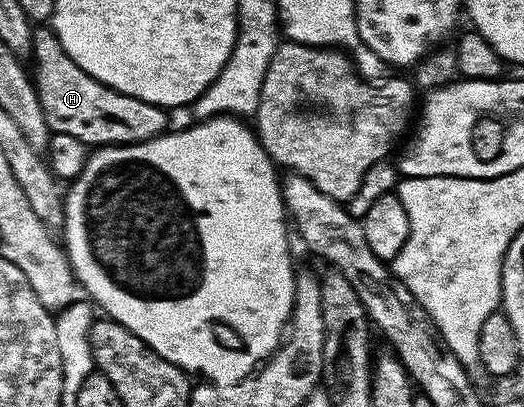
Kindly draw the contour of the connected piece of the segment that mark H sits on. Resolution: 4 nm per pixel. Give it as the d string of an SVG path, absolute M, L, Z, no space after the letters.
M40 27L32 34L31 56L36 56L36 73L34 69L34 84L36 94L42 105L42 111L46 115L46 123L52 133L62 135L74 135L86 147L99 147L102 145L133 145L139 141L149 141L160 136L169 128L168 117L159 105L151 105L137 97L131 97L120 93L110 86L104 85L98 79L94 79L62 47L62 43L52 32L51 28Z

